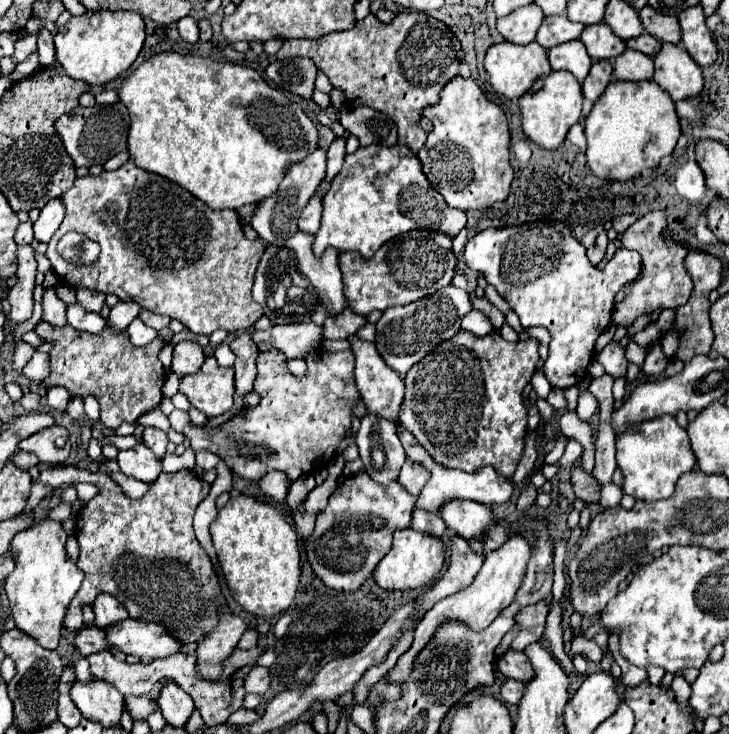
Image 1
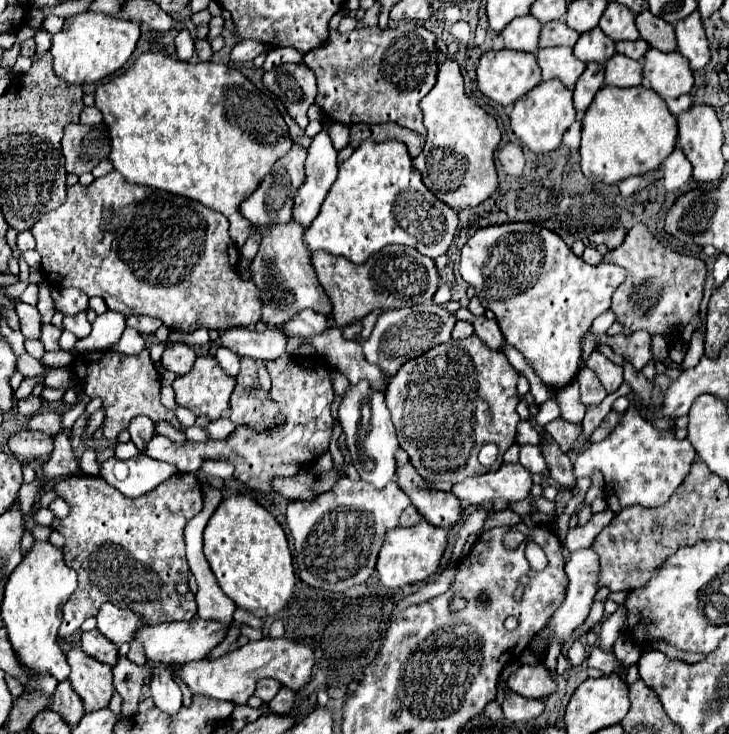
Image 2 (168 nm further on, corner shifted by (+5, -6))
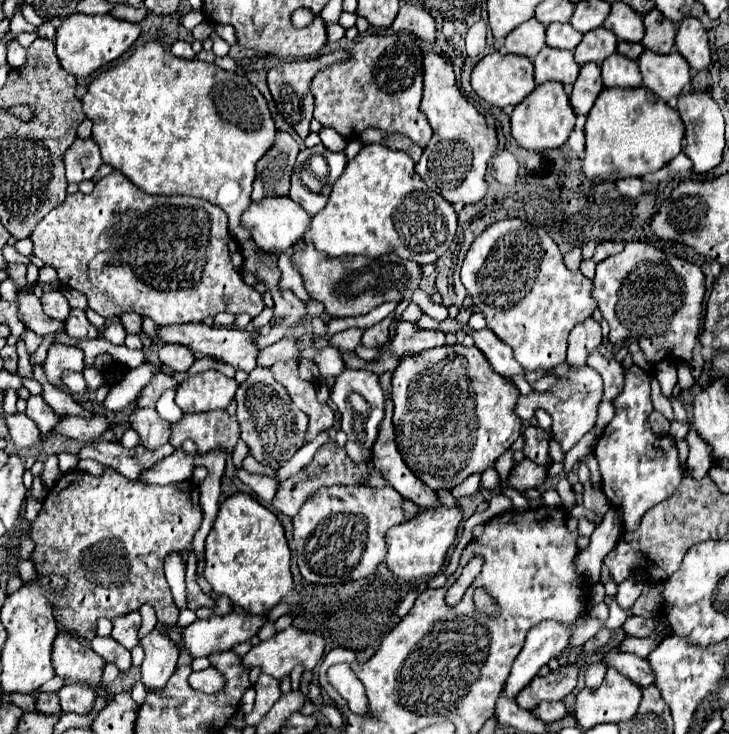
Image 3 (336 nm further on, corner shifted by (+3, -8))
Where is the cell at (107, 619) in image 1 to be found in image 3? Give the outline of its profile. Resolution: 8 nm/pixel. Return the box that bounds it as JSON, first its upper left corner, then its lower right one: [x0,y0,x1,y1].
[113,612,141,650]

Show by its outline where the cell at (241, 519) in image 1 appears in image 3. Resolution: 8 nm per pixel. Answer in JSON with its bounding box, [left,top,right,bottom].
[205,494,291,614]

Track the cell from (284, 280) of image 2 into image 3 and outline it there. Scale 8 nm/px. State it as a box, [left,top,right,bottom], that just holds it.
[243,196,311,254]

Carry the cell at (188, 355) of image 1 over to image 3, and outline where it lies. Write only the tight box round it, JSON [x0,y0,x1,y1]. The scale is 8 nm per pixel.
[159,344,195,372]

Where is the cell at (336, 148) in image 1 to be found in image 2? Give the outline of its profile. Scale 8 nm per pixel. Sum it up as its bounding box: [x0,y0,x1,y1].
[329,122,349,148]

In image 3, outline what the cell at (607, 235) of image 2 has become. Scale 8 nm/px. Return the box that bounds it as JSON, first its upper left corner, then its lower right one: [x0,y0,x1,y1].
[593,242,623,264]

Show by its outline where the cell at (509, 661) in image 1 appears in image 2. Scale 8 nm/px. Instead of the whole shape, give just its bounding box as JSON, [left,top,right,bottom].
[507,666,555,698]

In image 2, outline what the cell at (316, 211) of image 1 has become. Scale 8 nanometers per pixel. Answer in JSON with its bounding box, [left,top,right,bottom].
[293,130,337,226]

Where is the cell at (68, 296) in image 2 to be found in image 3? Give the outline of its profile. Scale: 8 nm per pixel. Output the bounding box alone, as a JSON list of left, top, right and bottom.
[41,290,69,320]

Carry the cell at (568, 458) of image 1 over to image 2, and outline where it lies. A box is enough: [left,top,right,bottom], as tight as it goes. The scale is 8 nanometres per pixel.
[575,400,695,512]

